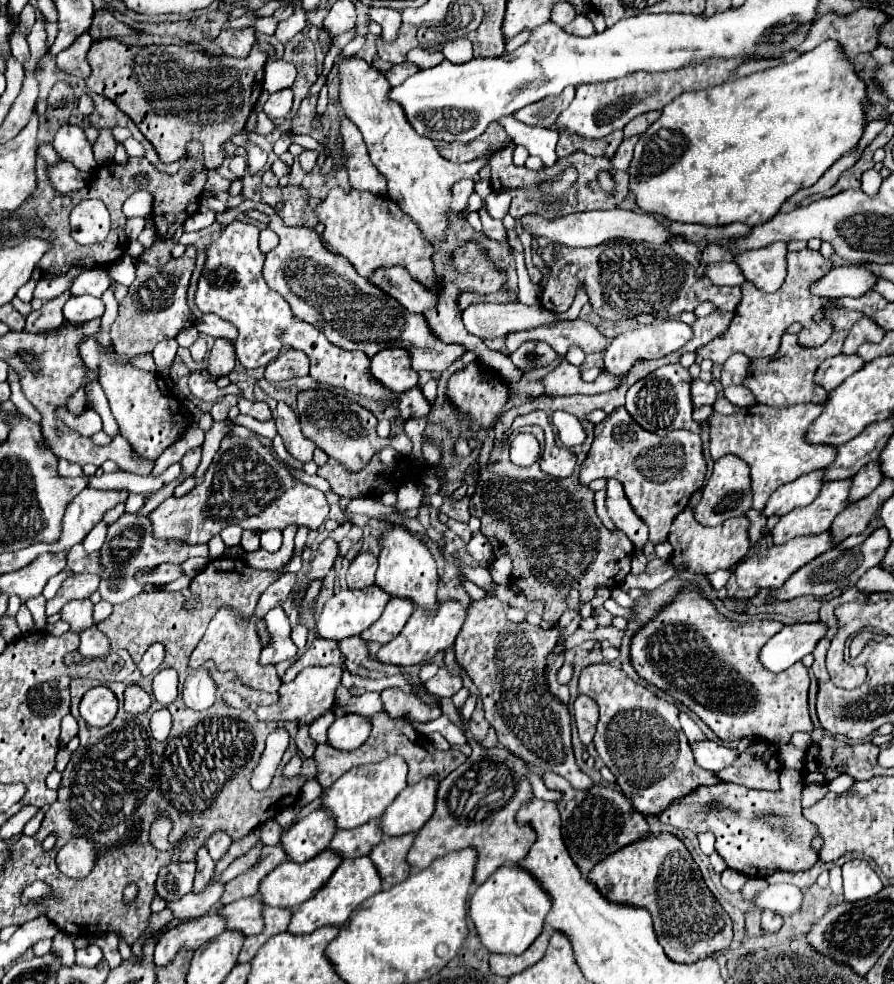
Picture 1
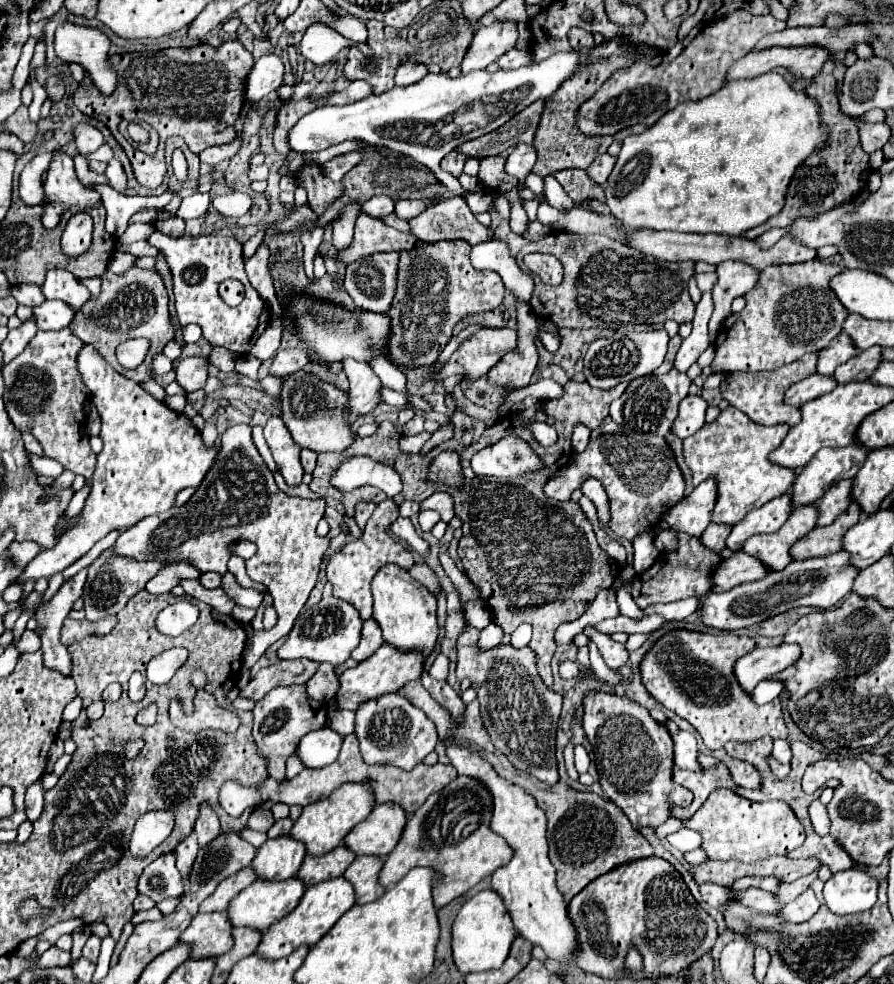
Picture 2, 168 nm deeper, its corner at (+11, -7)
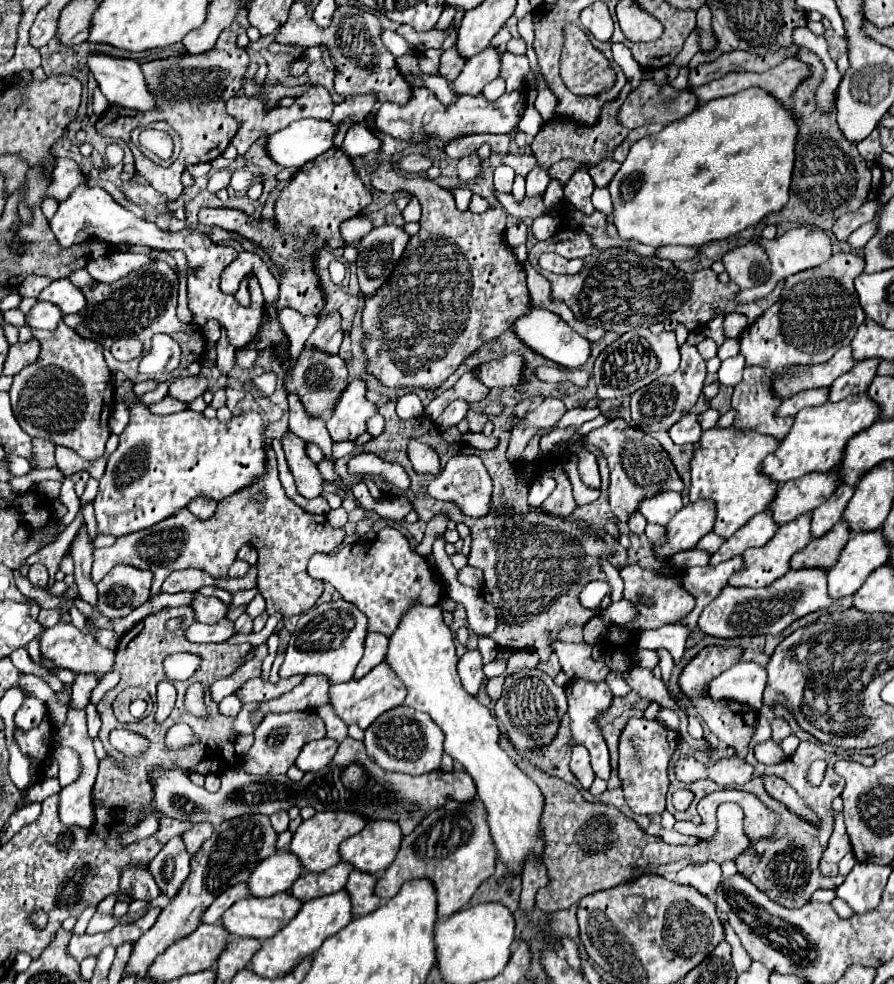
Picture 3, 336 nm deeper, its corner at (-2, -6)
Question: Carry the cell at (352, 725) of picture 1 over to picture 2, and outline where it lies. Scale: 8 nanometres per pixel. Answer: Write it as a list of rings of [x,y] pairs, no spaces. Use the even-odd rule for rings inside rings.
[[[324,726],[322,730],[314,730],[306,734],[298,744],[298,754],[308,768],[324,768],[332,764],[342,748],[344,736],[336,730]]]

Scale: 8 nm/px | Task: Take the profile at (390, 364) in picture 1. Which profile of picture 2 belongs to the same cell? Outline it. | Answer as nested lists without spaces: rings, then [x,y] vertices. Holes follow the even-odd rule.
[[[346,358],[344,372],[350,380],[350,398],[348,398],[348,410],[350,410],[350,422],[354,422],[360,414],[370,414],[380,402],[380,390],[382,382],[374,374],[372,366],[368,362],[358,362],[352,358]]]

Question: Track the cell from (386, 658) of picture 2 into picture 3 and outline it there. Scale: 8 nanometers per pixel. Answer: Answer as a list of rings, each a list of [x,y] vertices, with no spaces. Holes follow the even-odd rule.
[[[379,663],[377,667],[373,667],[363,679],[351,679],[347,683],[341,685],[333,685],[329,689],[329,703],[333,707],[333,711],[337,713],[337,717],[345,723],[345,725],[359,725],[363,731],[385,711],[399,707],[405,699],[405,687],[401,685],[399,677],[395,677],[395,673],[391,671],[391,667],[387,663]]]

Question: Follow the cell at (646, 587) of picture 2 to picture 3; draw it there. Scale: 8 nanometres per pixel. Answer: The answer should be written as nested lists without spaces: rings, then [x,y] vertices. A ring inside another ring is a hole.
[[[627,565],[623,567],[621,571],[621,579],[625,581],[625,593],[623,593],[623,599],[631,601],[639,595],[647,595],[655,601],[653,607],[645,607],[645,605],[635,605],[637,609],[637,617],[633,621],[627,621],[623,623],[621,627],[629,633],[629,641],[619,645],[619,649],[625,653],[625,655],[633,655],[639,647],[635,643],[635,637],[641,633],[641,631],[647,631],[647,629],[657,629],[661,625],[667,625],[667,623],[683,623],[683,619],[691,613],[693,605],[695,605],[695,599],[683,589],[681,585],[681,579],[679,577],[659,577],[647,569],[641,569],[639,565]]]

